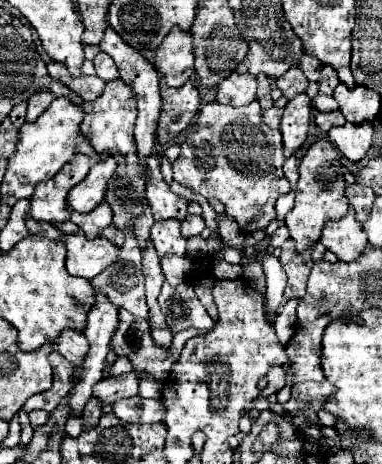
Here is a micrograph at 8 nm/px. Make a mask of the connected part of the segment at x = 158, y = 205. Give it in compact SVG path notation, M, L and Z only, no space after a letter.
M153 154L147 162L145 168L149 172L149 182L147 182L147 190L145 190L145 198L151 206L151 214L157 220L169 220L169 218L177 218L177 220L185 220L187 216L187 200L179 198L177 194L173 194L167 186L167 182L161 176L159 170L159 158Z

